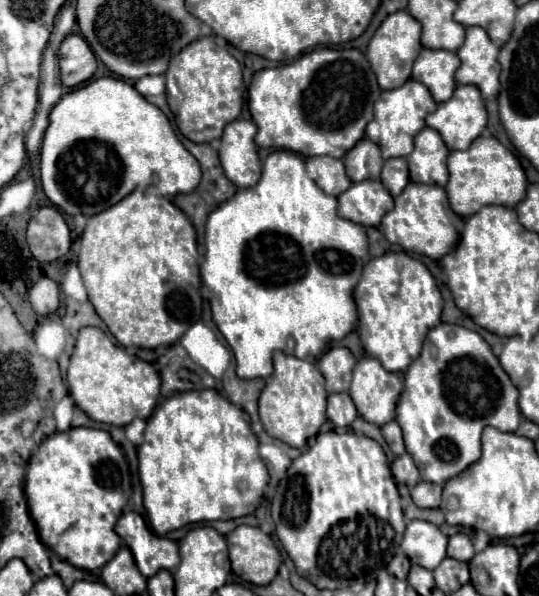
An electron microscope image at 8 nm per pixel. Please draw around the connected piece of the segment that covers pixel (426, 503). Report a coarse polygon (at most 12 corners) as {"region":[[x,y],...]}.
{"region":[[420,481],[410,489],[418,507],[440,507],[442,487]]}

